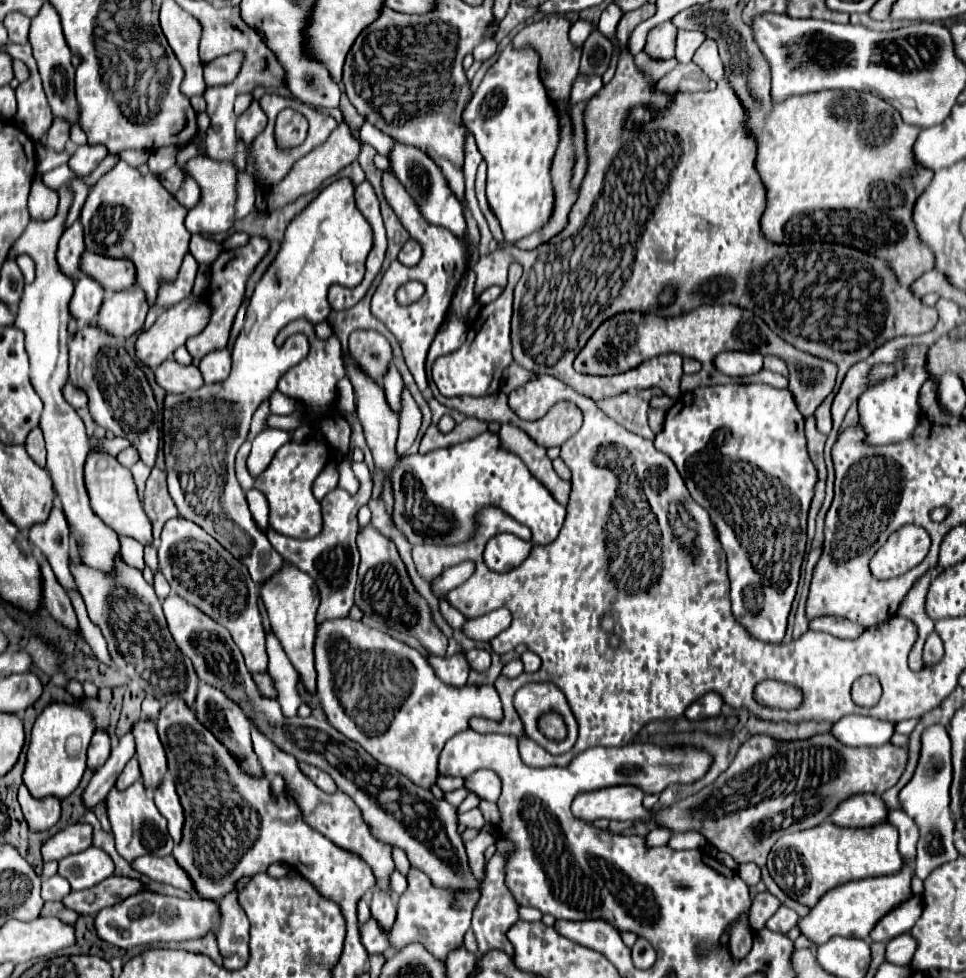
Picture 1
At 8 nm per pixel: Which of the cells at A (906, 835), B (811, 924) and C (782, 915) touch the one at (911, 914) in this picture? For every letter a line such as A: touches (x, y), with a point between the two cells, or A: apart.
A: apart
B: touches (886, 913)
C: apart

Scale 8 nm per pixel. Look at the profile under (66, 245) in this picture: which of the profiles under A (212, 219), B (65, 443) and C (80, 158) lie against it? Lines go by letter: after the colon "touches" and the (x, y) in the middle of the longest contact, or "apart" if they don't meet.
A: apart
B: touches (57, 258)
C: apart

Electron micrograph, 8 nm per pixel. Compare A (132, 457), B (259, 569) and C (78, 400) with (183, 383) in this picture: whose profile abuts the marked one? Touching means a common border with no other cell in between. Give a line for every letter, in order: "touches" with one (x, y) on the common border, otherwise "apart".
A: apart
B: touches (186, 391)
C: apart

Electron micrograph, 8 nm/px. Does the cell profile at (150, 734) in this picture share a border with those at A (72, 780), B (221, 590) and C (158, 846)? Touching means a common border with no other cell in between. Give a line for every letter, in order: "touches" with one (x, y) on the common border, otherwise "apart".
A: apart
B: apart
C: touches (145, 786)

